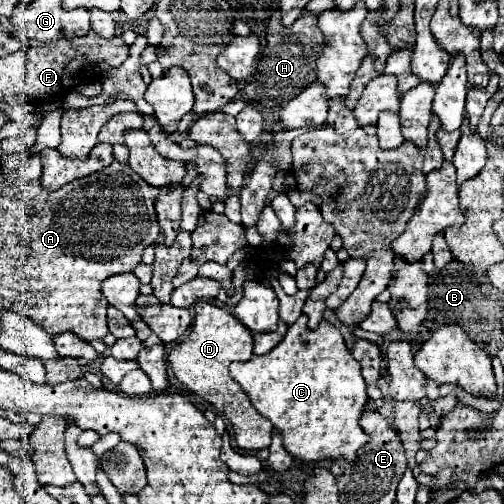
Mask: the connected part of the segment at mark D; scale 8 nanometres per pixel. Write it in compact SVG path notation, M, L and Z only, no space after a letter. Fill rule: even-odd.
M199 300L195 306L195 318L185 338L171 350L169 364L175 376L195 394L211 402L231 422L237 446L243 450L269 448L273 424L261 416L247 400L243 388L231 378L229 364L233 360L249 360L253 356L253 334L243 326L229 310L215 306L213 302Z

